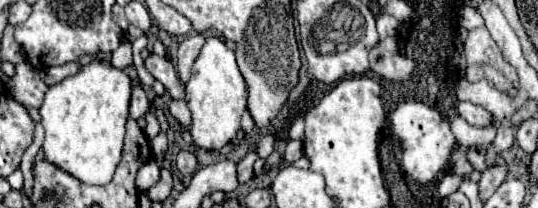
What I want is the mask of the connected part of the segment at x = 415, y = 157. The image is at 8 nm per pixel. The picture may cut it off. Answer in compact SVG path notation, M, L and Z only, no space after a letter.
M418 101L400 103L396 111L390 115L390 123L402 147L402 169L408 173L410 179L420 183L434 181L446 163L452 167L454 173L460 173L460 175L474 171L466 159L466 149L458 145L458 141L454 139L448 121L440 119L440 113L430 109L428 105Z

